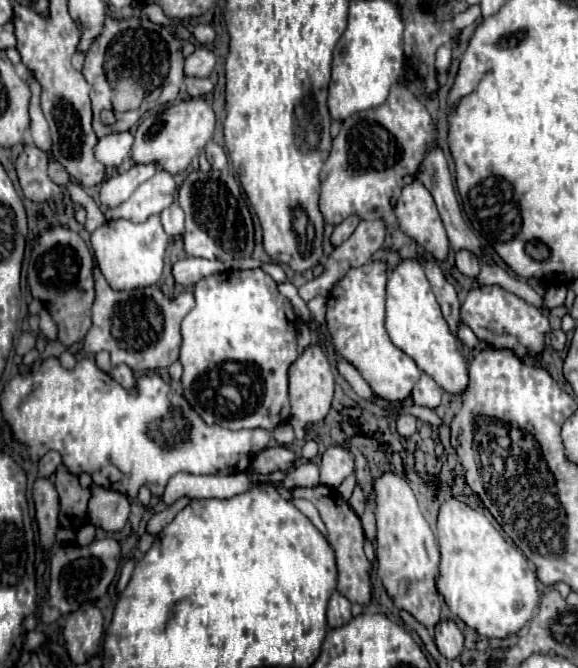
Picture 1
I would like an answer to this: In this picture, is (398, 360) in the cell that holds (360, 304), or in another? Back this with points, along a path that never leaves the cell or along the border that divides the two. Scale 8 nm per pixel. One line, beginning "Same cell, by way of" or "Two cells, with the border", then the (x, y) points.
Same cell, by way of (383, 348)

